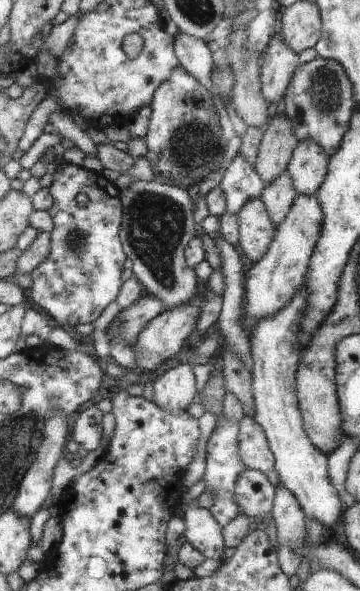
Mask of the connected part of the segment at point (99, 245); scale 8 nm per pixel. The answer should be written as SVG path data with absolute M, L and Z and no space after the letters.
M65 160L58 164L50 189L55 199L55 206L50 210L55 219L55 228L51 232L53 252L45 264L32 272L34 284L31 296L61 327L72 329L79 324L97 322L105 310L120 299L126 282L123 272L128 257L121 238L125 209L121 189L115 182L102 172L73 165Z

